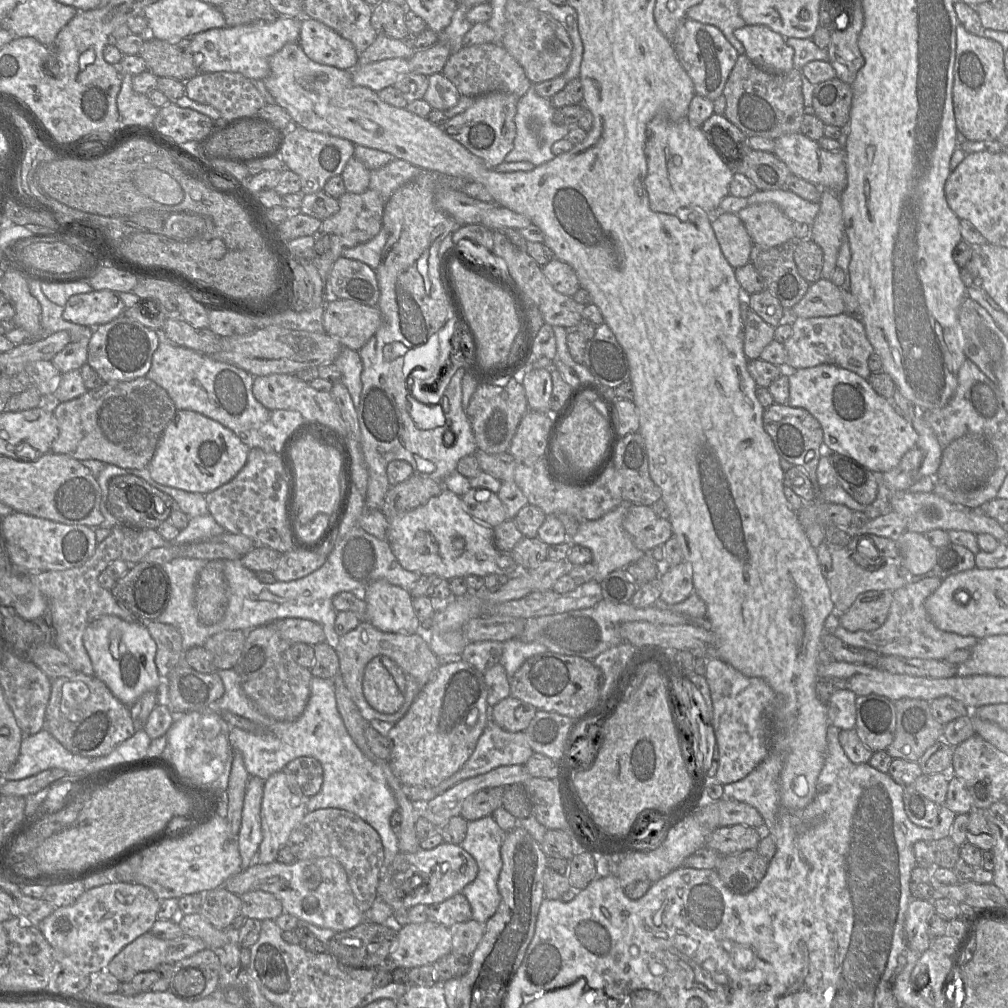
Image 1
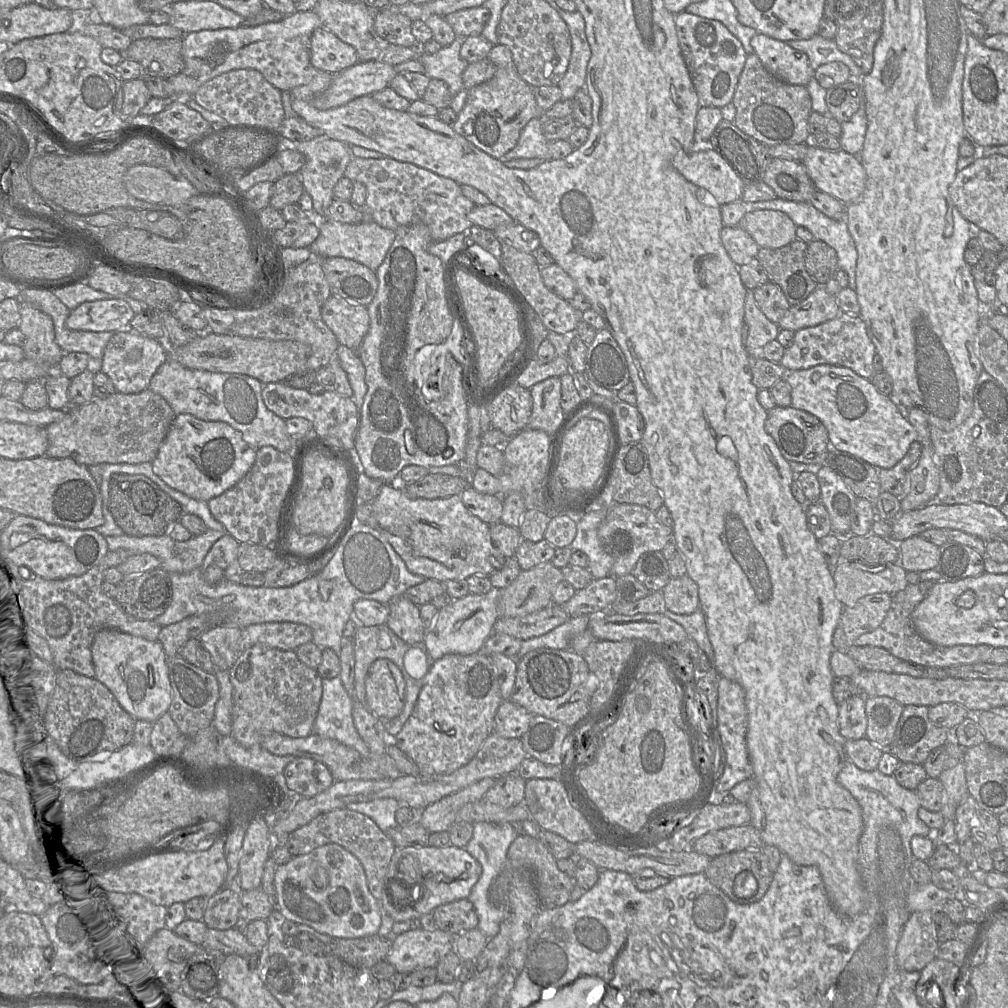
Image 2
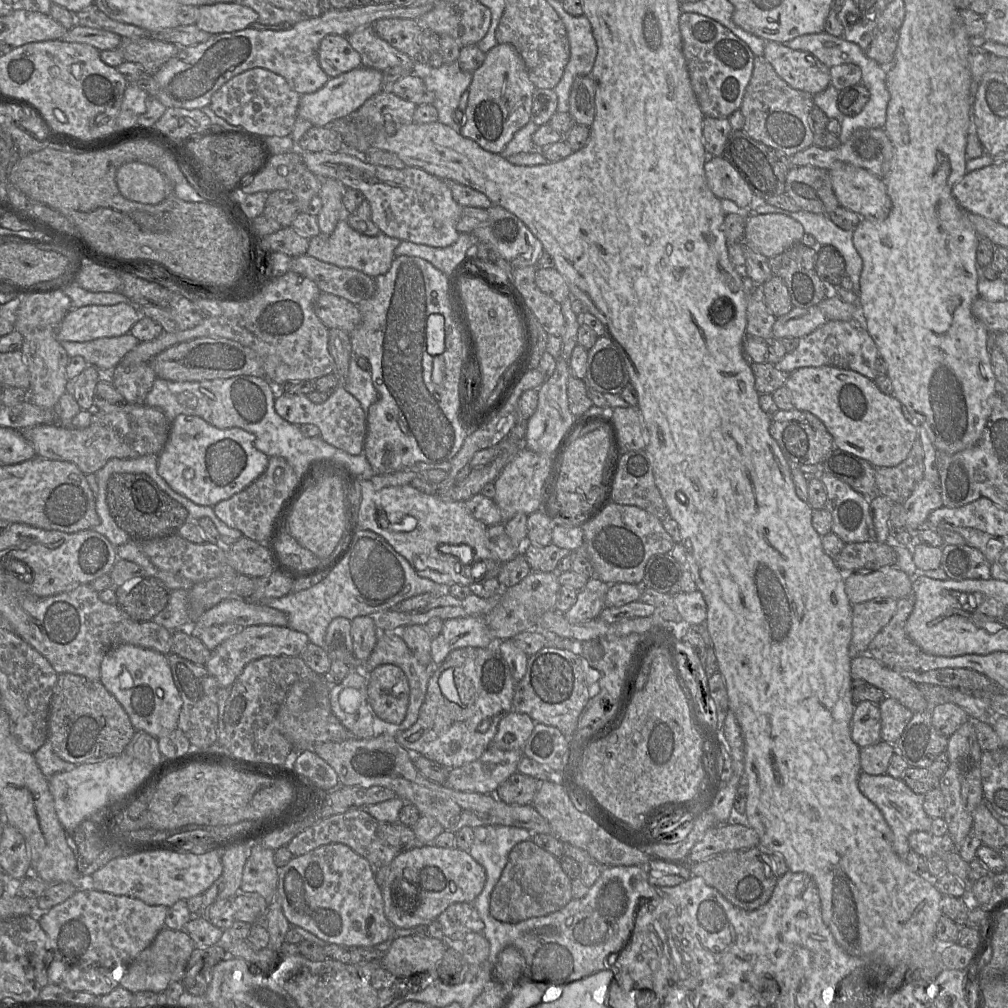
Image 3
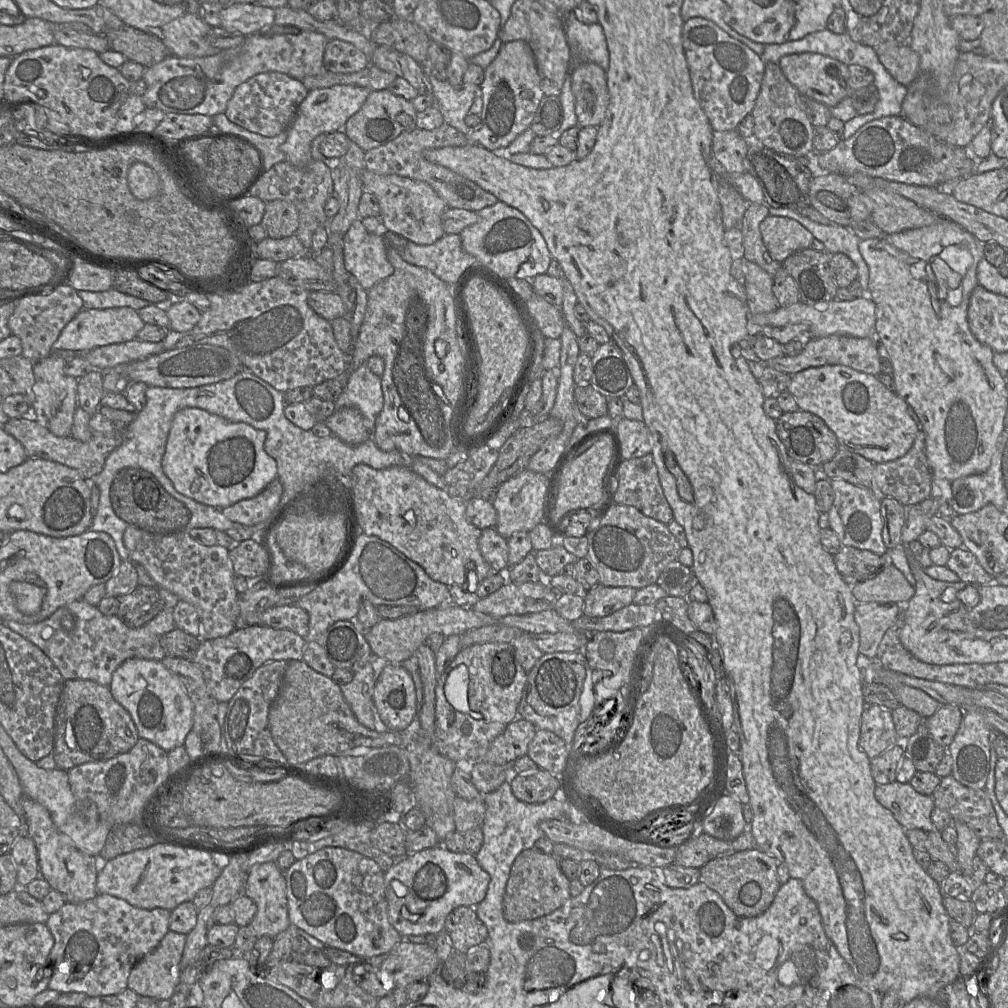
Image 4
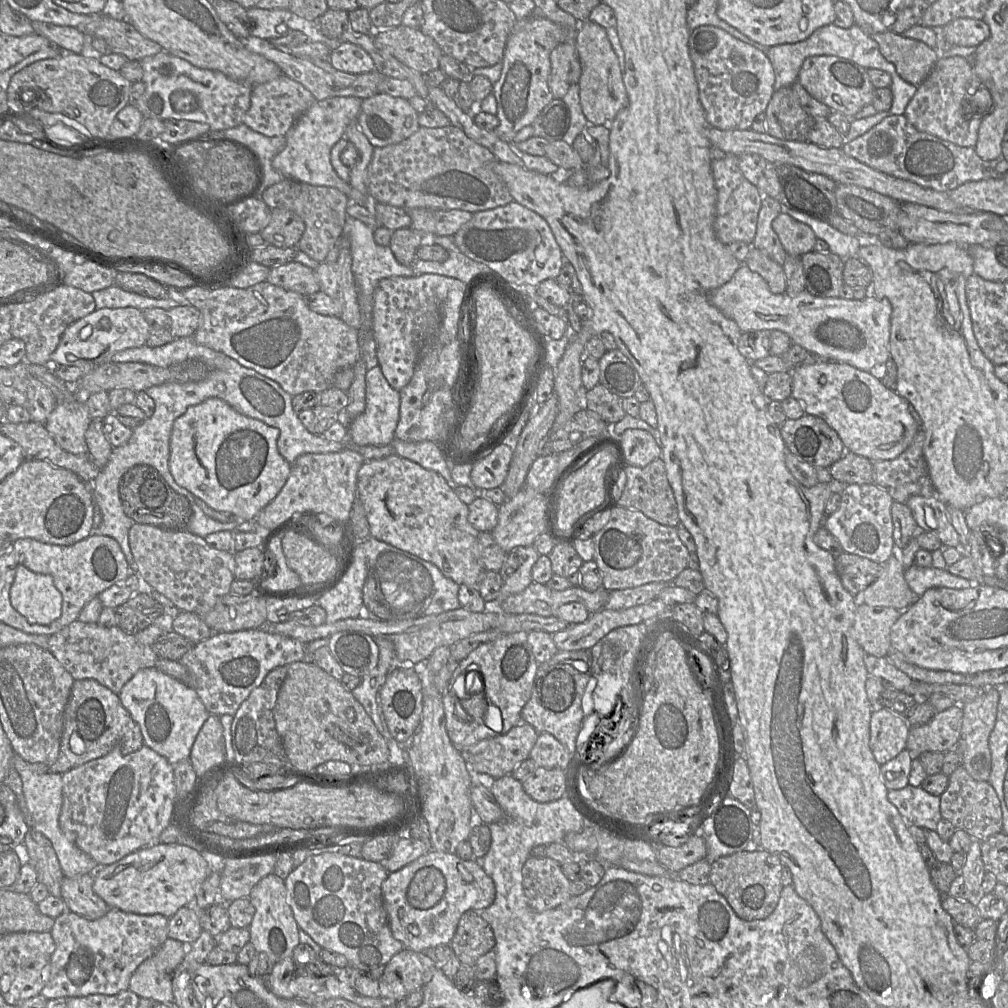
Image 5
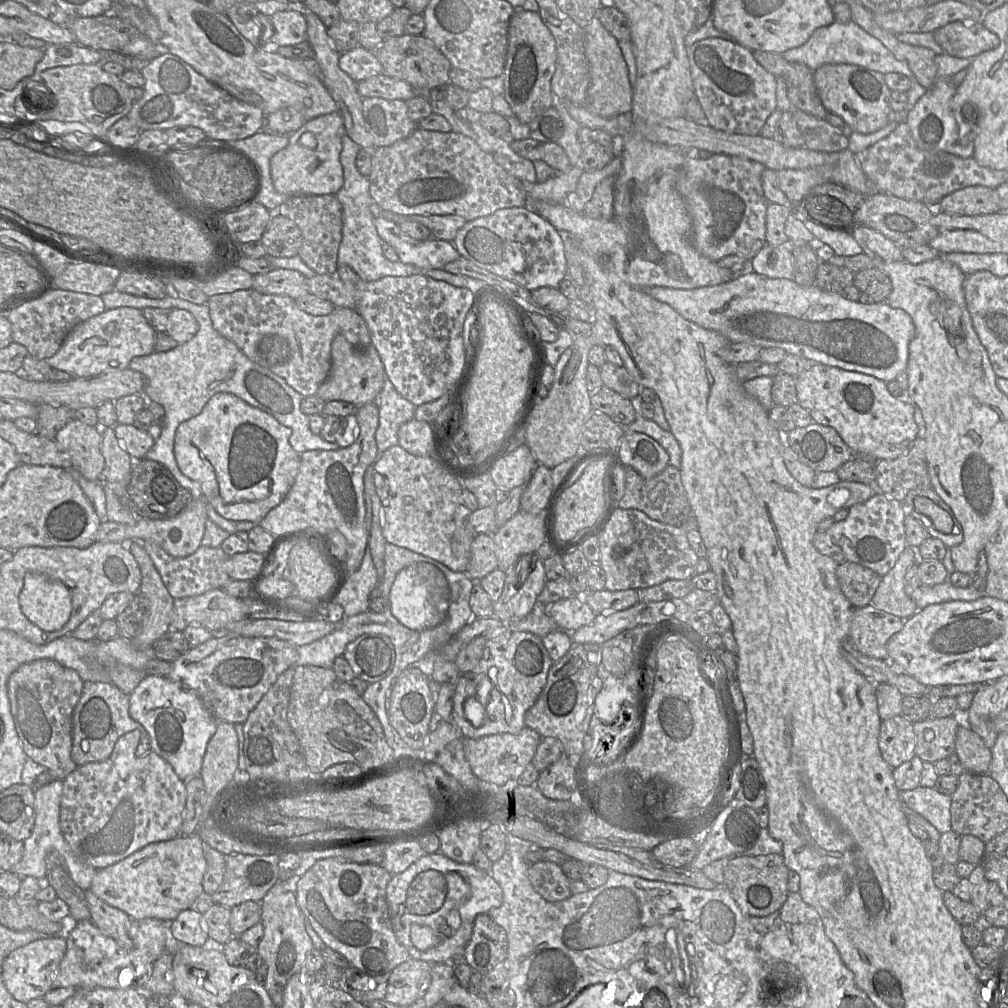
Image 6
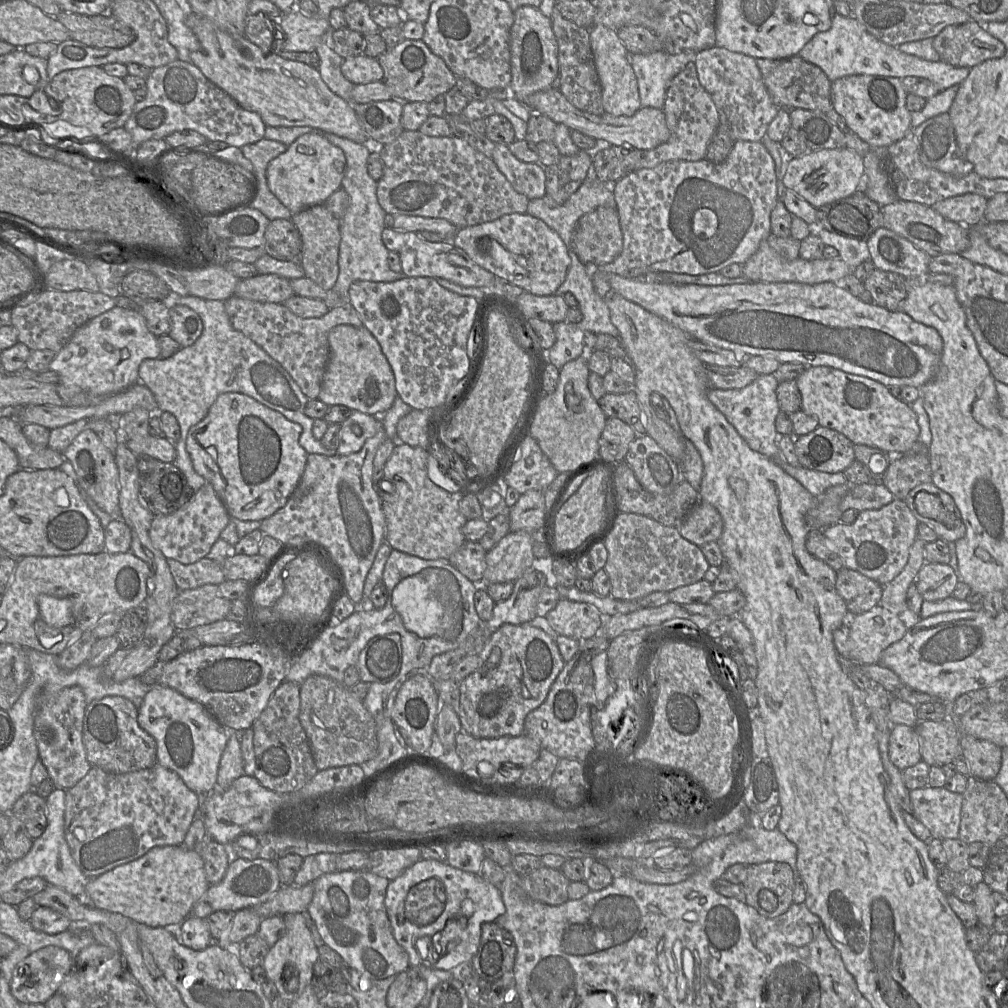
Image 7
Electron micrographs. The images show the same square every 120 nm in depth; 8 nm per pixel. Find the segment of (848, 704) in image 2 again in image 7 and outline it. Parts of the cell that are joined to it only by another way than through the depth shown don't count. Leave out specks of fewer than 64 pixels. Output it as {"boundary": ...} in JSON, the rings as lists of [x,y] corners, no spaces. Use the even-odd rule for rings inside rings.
{"boundary":[[[895,724],[889,737],[889,758],[901,771],[922,760],[921,744],[915,727]]]}

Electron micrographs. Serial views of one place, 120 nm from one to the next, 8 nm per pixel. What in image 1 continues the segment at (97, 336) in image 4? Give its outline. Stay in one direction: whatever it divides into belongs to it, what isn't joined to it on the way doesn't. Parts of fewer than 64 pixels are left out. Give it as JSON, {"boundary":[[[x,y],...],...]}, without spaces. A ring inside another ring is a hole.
{"boundary":[[[94,290],[71,296],[62,317],[74,324],[97,328],[123,314],[125,305],[118,293],[111,290]]]}

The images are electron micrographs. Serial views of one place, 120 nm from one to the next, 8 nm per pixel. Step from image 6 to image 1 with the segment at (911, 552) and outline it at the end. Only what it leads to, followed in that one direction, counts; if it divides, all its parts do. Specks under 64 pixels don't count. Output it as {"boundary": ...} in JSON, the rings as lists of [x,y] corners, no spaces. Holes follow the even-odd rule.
{"boundary":[[[833,547],[831,551],[832,569],[826,576],[830,589],[830,597],[835,607],[835,612],[841,614],[847,611],[857,596],[863,592],[871,590],[890,590],[894,591],[903,587],[907,582],[906,579],[899,575],[897,563],[886,560],[879,563],[881,566],[870,566],[872,570],[868,570],[857,564],[851,558],[850,552],[846,547]]]}

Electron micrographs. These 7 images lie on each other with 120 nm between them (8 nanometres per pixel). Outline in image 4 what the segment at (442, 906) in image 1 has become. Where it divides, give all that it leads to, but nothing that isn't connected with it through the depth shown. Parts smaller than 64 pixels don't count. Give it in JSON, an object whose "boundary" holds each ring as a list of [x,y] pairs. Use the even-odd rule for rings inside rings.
{"boundary":[[[460,906],[446,918],[443,931],[453,949],[466,954],[474,946],[483,944],[488,938],[486,926],[479,920],[475,907]]]}

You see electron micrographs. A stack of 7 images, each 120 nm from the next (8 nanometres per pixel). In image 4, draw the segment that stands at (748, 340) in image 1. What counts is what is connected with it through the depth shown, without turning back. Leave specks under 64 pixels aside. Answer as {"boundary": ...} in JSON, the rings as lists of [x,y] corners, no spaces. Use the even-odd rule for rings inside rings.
{"boundary":[[[744,258],[743,266],[745,270],[745,291],[747,295],[747,305],[749,308],[749,319],[751,315],[769,313],[779,307],[778,301],[772,292],[774,278],[757,264]]]}

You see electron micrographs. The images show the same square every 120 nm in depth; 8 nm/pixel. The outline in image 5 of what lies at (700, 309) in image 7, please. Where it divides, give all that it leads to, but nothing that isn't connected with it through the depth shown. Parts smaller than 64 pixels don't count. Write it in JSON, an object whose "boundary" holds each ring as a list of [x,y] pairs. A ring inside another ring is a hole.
{"boundary":[[[742,264],[724,285],[707,294],[708,301],[725,317],[733,320],[742,332],[780,330],[786,333],[793,344],[806,349],[819,360],[846,363],[860,370],[870,371],[884,365],[890,358],[890,327],[892,305],[886,298],[868,295],[864,299],[841,297],[818,297],[807,291],[796,295],[774,294],[766,281],[756,272]]]}

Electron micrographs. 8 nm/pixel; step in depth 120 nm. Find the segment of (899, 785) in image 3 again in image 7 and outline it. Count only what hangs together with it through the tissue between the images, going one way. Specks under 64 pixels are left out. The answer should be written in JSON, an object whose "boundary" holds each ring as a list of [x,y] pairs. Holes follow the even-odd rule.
{"boundary":[[[944,787],[909,790],[914,817],[930,831],[932,838],[959,838],[963,796]]]}

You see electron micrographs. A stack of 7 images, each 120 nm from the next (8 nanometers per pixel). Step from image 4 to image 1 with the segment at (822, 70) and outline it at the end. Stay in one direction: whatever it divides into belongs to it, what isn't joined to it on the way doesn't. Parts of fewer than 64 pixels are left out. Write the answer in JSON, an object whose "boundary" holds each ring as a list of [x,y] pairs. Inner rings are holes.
{"boundary":[[[745,25],[735,30],[734,36],[744,46],[745,55],[761,69],[771,73],[783,74],[794,68],[793,48],[786,44],[785,37],[771,30],[766,25]]]}

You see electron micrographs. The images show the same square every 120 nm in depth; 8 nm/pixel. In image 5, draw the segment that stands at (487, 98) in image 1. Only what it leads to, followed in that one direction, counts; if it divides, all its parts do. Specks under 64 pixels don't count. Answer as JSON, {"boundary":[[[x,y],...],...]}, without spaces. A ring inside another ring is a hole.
{"boundary":[[[541,15],[516,19],[501,60],[500,78],[492,87],[492,94],[497,101],[496,116],[499,119],[494,132],[501,140],[511,142],[516,133],[531,125],[554,98],[548,87],[550,53],[564,40],[565,33],[561,26]]]}

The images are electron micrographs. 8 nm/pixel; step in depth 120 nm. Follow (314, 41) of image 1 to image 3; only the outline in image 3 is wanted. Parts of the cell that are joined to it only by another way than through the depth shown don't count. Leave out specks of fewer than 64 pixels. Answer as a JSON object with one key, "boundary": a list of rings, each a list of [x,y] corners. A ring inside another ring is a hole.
{"boundary":[[[336,34],[327,35],[321,40],[318,61],[330,78],[362,65],[360,54],[351,46],[347,37]]]}

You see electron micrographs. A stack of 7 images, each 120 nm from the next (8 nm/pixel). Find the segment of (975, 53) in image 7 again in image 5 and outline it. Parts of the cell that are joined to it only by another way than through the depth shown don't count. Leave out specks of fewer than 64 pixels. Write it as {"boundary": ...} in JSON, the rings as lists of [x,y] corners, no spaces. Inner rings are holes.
{"boundary":[[[958,18],[938,29],[938,34],[948,46],[978,47],[990,35],[983,20]]]}

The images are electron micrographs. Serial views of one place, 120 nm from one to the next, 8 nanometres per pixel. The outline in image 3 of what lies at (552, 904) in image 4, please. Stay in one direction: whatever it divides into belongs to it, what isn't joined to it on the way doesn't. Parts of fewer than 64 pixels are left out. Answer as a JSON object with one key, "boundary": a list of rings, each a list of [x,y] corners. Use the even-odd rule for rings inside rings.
{"boundary":[[[532,839],[518,843],[490,896],[490,913],[498,921],[518,923],[542,917],[565,907],[572,897],[572,880],[565,874],[558,858],[539,847]]]}

